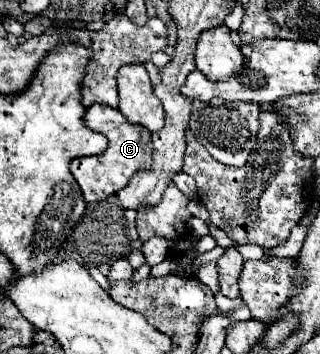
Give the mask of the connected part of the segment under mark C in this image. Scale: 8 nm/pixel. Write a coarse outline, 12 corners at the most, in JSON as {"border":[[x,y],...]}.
{"border":[[105,104],[85,124],[107,136],[99,156],[75,158],[85,202],[127,186],[151,164],[151,132]]}

